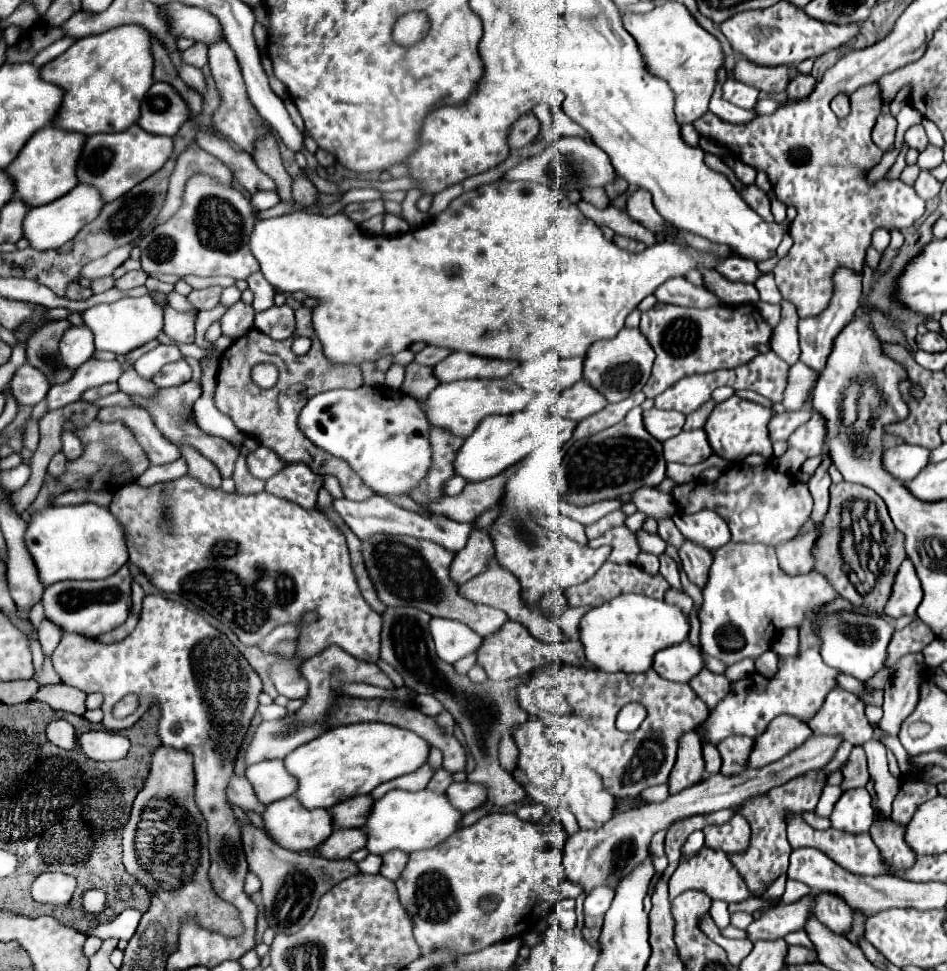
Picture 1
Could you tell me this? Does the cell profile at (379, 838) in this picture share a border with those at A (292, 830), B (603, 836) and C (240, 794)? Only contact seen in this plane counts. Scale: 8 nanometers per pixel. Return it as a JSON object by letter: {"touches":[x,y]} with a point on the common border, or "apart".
{"A":"apart","B":"apart","C":"apart"}

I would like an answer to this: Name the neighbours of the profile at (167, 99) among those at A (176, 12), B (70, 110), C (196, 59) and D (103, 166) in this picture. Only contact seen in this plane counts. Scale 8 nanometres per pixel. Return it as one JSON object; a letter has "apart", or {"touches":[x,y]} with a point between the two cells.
{"A":"apart","B":{"touches":[143,99]},"C":"apart","D":{"touches":[152,133]}}

